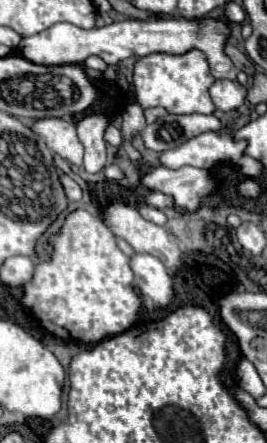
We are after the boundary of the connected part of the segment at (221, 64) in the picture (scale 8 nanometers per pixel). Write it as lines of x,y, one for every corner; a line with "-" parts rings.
123,19
115,21
105,27
81,29
71,23
57,23
37,35
23,37
19,43
19,53
27,57
27,61
35,61
37,65
65,65
65,63
83,63
89,55
101,57
105,63
119,63
131,55
143,57
149,53
173,53
181,55
193,47
201,49
207,55
211,73
215,79
235,79
237,69
225,55
223,47
227,41
229,29
225,23
215,19
205,19
201,23
189,19
153,19
153,21
139,21
139,19

